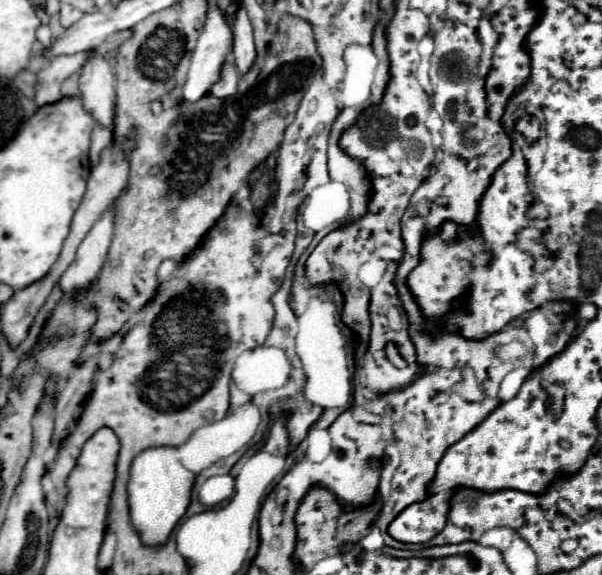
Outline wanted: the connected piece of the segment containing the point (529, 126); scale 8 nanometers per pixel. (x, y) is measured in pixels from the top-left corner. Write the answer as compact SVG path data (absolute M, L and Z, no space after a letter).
M520 117L518 123L516 123L516 131L522 133L528 141L536 141L538 133L542 131L542 125L540 125L540 121L534 119L534 117Z

